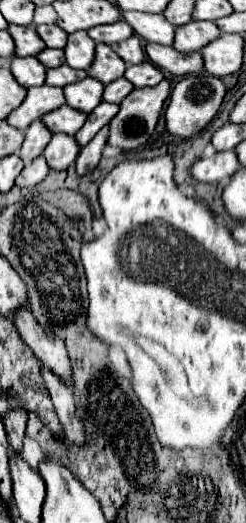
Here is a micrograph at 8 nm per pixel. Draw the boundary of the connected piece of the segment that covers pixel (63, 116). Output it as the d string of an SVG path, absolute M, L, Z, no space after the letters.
M63 104L61 108L57 110L51 110L47 116L43 116L43 124L53 132L63 132L63 134L69 134L69 136L75 136L75 132L85 124L85 118L87 114L75 110L75 108L69 108L67 104Z

